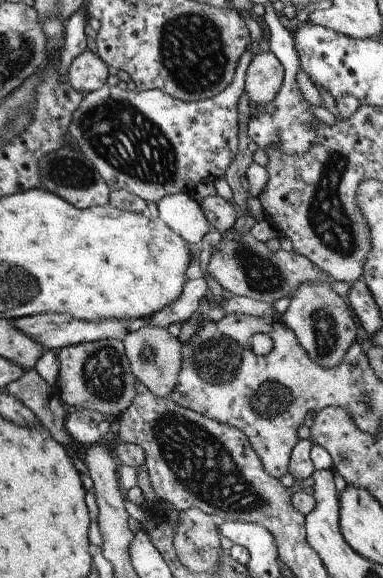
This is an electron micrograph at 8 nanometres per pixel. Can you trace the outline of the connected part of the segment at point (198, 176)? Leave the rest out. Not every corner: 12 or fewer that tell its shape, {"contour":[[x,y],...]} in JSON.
{"contour":[[231,84],[186,102],[108,85],[69,134],[111,191],[194,194],[239,151]]}

